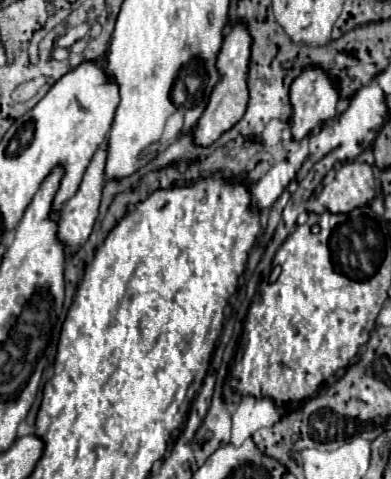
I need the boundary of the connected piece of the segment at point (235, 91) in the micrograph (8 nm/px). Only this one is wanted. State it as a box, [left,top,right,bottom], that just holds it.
[192,24,250,146]

